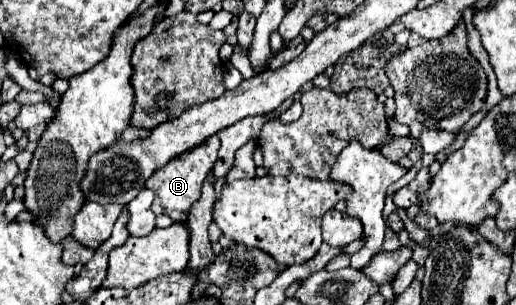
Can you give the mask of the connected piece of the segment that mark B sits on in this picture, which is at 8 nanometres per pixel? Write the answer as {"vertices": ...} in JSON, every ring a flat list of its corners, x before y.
{"vertices":[[210,136,204,144,196,146,194,150,184,152,182,156,170,160,166,166,158,168,146,180,146,188,154,190,154,194,156,194,156,198,152,202,152,212,154,214,164,214,164,216,172,218,174,222,186,222,188,214,190,214,190,208,194,206,194,202,202,194,202,184,204,184,206,176,210,174,214,162,218,160,218,148,220,148,218,136]]}

